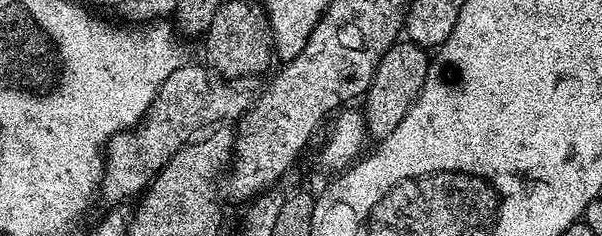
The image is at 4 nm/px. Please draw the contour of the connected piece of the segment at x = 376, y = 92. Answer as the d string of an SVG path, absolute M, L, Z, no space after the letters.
M407 39L398 41L379 59L379 67L363 98L365 131L374 142L387 139L387 135L391 135L391 131L395 131L395 127L403 123L403 115L407 115L407 111L415 103L425 76L429 73L430 64L428 52Z

